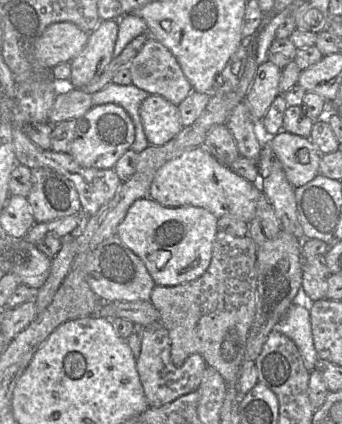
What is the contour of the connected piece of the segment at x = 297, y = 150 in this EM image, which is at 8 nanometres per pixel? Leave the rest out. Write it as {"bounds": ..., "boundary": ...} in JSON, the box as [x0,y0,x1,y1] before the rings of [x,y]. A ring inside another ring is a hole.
{"bounds":[268,129,323,188],"boundary":[[[281,129],[268,142],[294,188],[307,184],[319,175],[323,154],[309,138]]]}

